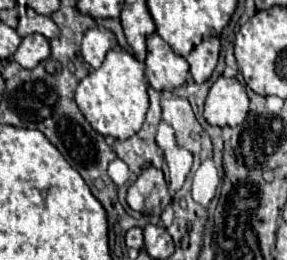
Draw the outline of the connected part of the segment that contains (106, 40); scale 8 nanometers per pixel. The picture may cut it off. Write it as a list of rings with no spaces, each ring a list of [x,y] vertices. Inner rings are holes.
[[[92,28],[84,34],[84,40],[82,40],[82,56],[84,60],[92,66],[92,68],[98,68],[106,56],[108,50],[116,48],[118,42],[116,42],[116,36],[106,30],[106,28]]]

